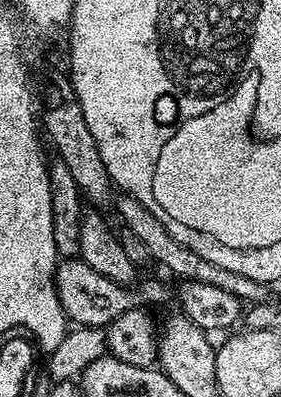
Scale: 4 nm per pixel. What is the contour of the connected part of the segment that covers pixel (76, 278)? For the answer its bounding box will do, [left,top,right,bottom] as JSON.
[56,258,177,329]

